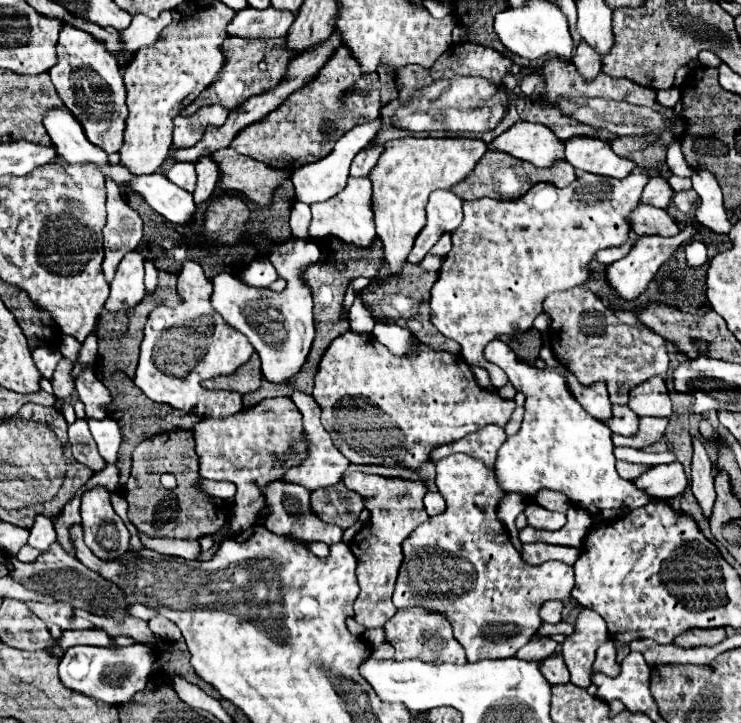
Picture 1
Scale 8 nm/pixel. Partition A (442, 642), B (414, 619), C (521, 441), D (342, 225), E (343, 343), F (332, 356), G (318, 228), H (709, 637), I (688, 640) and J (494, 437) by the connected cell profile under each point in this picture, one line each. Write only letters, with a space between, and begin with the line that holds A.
A B
C
D G
E F
H I
J

